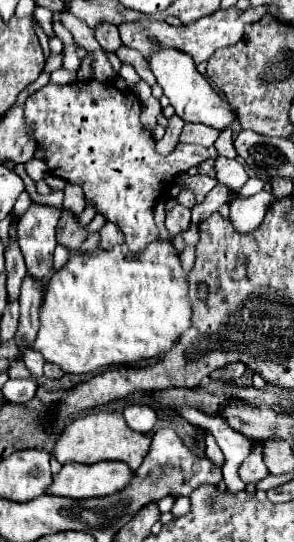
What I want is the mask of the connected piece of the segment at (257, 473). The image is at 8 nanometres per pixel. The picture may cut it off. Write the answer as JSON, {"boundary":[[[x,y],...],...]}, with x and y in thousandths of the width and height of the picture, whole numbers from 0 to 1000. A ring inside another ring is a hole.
{"boundary":[[[874,819],[874,823],[854,830],[847,845],[820,856],[813,878],[820,878],[820,886],[833,886],[833,889],[874,889],[874,886],[901,882],[908,875],[915,875],[915,867],[908,867],[908,860],[901,860],[901,852],[895,852],[895,819]]]}

